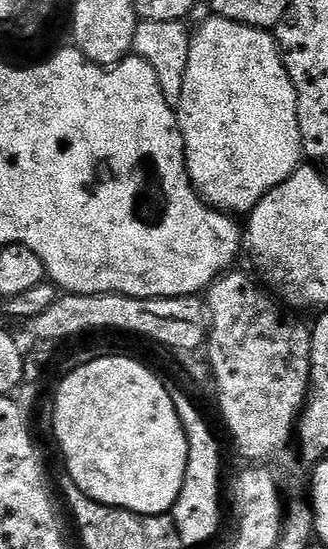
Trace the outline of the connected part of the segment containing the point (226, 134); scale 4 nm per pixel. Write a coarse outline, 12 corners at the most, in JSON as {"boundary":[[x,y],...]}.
{"boundary":[[197,25],[174,109],[196,192],[233,216],[302,165],[275,37]]}

